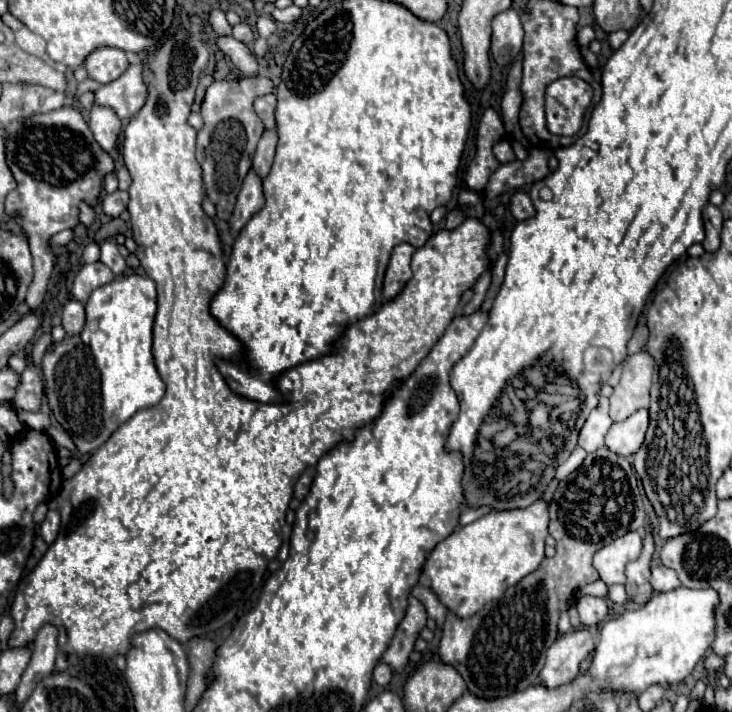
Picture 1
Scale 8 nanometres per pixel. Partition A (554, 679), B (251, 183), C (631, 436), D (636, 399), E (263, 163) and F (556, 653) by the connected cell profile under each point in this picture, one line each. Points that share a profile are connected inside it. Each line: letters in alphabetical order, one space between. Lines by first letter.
A F
B
C
D
E

